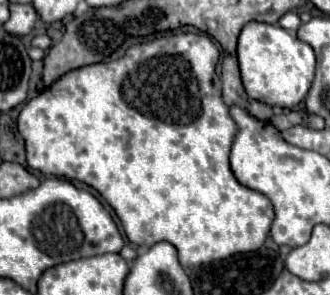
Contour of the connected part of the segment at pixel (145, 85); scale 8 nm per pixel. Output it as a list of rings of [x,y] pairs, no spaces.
[[[179,32],[179,34],[157,38],[149,44],[131,46],[121,60],[91,64],[91,66],[83,66],[83,68],[67,72],[51,88],[43,90],[37,98],[33,98],[19,114],[17,130],[25,140],[27,164],[33,170],[39,170],[45,176],[63,176],[67,180],[79,180],[79,182],[89,184],[115,210],[115,214],[119,216],[119,220],[123,224],[123,230],[125,230],[127,238],[135,246],[149,248],[149,246],[153,246],[155,242],[161,242],[161,240],[171,242],[179,252],[179,262],[181,262],[183,268],[195,268],[195,266],[201,266],[201,264],[225,260],[233,254],[259,250],[265,244],[265,240],[269,238],[269,230],[271,230],[271,222],[275,218],[275,212],[273,212],[271,200],[265,194],[239,184],[237,178],[231,172],[229,150],[231,150],[231,142],[235,138],[237,126],[235,126],[233,118],[229,116],[229,106],[221,100],[221,80],[215,72],[217,60],[219,60],[219,50],[217,50],[217,46],[213,44],[213,40],[209,36]]]

